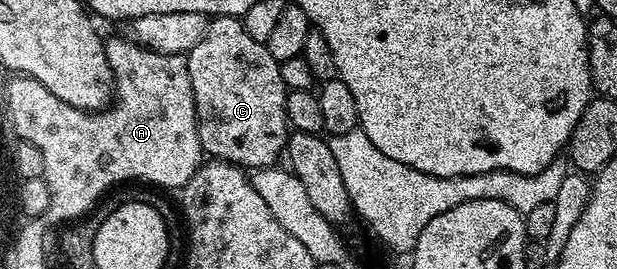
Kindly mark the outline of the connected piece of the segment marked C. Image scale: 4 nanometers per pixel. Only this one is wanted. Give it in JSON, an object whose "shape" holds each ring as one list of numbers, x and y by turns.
{"shape":[[214,16,209,19,208,29,204,37,200,40,200,44,196,44,196,48,192,48,190,53,185,55,188,64,188,76,192,80,192,96,196,104,196,116,198,117,198,135,200,136,200,144,203,151,211,159,220,162,231,162,233,166,241,166,247,171,265,170,273,167,274,162,279,157,283,157,286,140,288,137,288,123,286,121,286,95,288,93,284,80,280,76,280,64,272,56,272,52,268,52,268,48,264,42,252,40,252,36,248,36,248,32,243,28,241,21,234,16]]}

